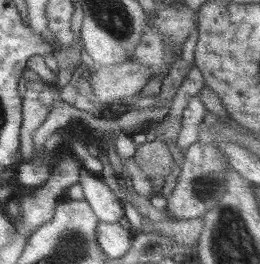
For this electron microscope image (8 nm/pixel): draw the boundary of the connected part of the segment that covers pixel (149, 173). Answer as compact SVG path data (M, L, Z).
M157 138L150 142L146 141L137 146L132 157L135 158L138 169L147 176L147 182L151 184L149 197L160 196L173 161L164 141Z

